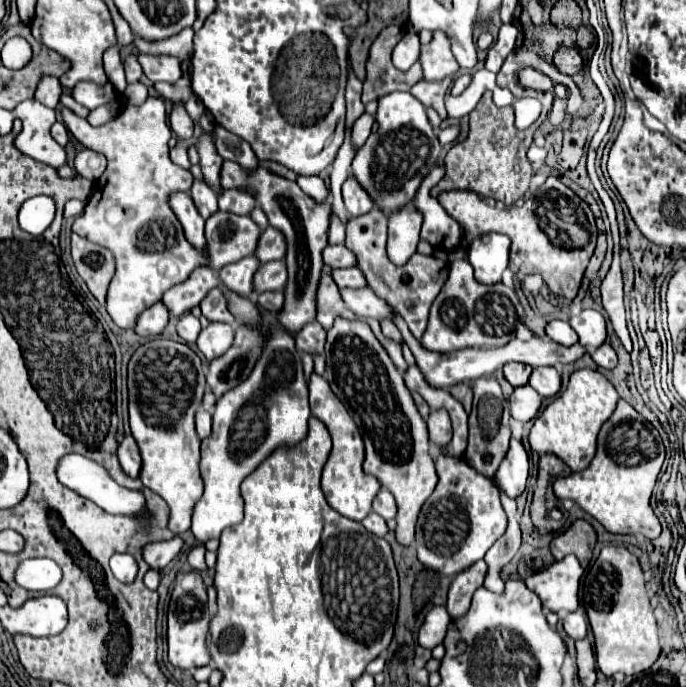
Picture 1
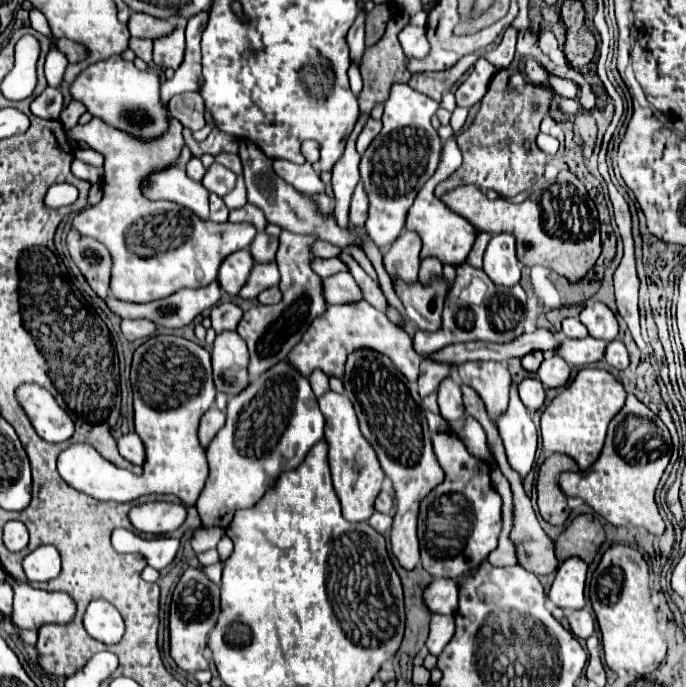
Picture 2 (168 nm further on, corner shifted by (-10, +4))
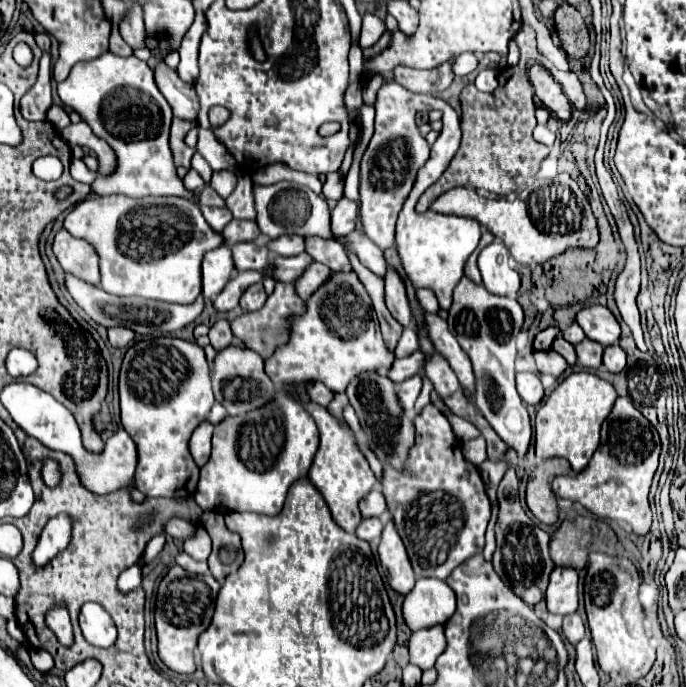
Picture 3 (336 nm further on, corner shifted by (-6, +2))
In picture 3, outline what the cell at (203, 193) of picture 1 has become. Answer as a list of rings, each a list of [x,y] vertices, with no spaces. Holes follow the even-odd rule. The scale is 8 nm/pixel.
[[[200,206],[206,222],[216,230],[222,232],[222,228],[232,220],[232,214],[226,208],[212,208],[212,206]]]

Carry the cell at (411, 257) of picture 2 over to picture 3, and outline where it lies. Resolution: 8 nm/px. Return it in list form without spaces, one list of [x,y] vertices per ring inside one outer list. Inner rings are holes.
[[[392,268],[386,270],[386,306],[398,322],[402,322],[404,326],[410,324],[412,310],[408,304],[406,284],[398,272],[392,272]]]

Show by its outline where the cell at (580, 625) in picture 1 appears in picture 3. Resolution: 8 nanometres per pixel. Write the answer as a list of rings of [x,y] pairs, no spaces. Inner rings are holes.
[[[568,614],[568,616],[564,616],[562,634],[564,634],[572,644],[578,644],[578,642],[586,636],[586,626],[584,626],[582,618],[580,618],[578,614]]]

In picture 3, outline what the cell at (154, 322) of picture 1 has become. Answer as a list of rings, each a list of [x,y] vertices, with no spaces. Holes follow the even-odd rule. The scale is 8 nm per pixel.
[[[114,326],[114,328],[108,328],[108,342],[114,346],[114,348],[124,348],[128,342],[132,342],[136,336],[136,332],[128,330],[128,328],[120,328],[120,326]]]

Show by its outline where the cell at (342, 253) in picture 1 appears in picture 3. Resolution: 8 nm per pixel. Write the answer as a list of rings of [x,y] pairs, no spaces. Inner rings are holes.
[[[292,234],[292,236],[280,236],[276,240],[270,240],[268,250],[270,250],[270,254],[276,252],[278,256],[298,256],[306,248],[304,248],[304,238]]]

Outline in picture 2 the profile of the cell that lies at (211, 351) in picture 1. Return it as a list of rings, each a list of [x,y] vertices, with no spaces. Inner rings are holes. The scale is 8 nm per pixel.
[[[238,332],[218,334],[212,346],[214,386],[228,398],[234,398],[250,384],[248,348]]]

